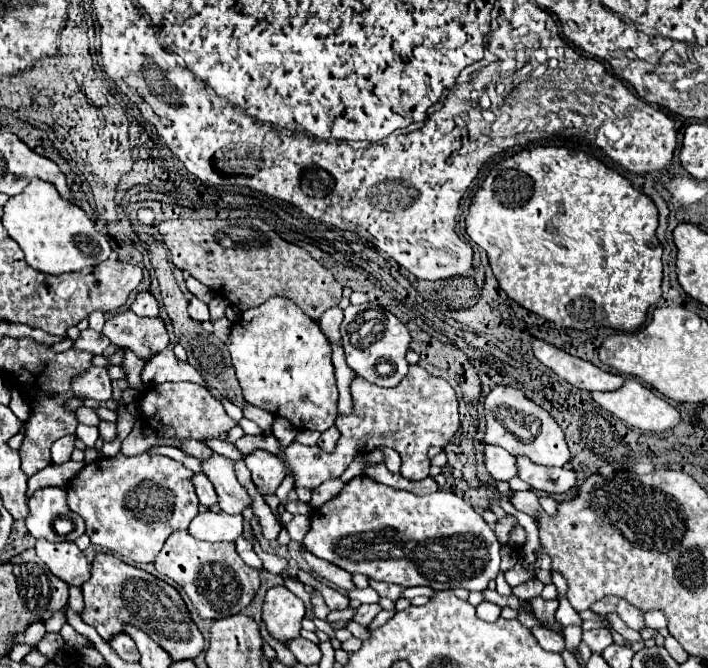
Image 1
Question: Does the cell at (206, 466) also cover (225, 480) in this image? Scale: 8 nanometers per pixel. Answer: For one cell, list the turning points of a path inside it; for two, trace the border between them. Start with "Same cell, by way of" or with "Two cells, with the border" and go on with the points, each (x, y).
Same cell, by way of (216, 472)

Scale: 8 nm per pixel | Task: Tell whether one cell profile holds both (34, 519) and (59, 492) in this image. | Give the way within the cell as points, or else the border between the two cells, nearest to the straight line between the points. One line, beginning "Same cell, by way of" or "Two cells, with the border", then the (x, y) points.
Same cell, by way of (53, 494)

